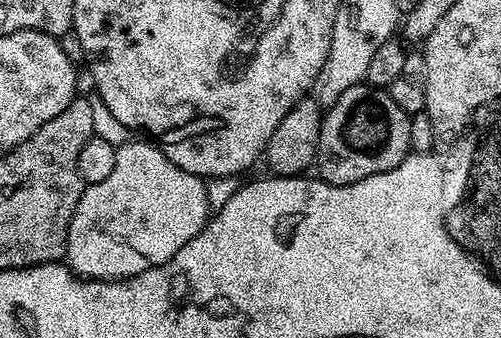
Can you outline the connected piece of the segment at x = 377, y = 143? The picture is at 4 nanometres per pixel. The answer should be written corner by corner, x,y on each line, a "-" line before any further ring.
363,82
344,90
331,108
325,109
316,157
317,175
327,184
355,184
372,174
384,174
411,155
411,113
392,102
389,91

